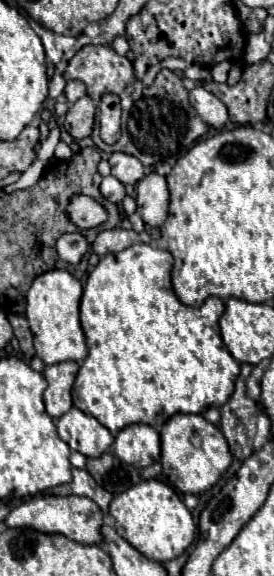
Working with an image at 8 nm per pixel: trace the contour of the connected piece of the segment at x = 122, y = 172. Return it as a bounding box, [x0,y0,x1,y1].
[108,152,144,184]

